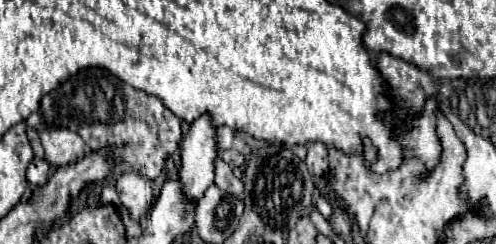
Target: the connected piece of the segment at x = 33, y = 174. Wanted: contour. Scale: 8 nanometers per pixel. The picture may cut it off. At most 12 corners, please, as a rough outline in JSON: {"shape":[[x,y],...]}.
{"shape":[[33,158],[27,166],[27,180],[41,186],[49,176],[49,162]]}

